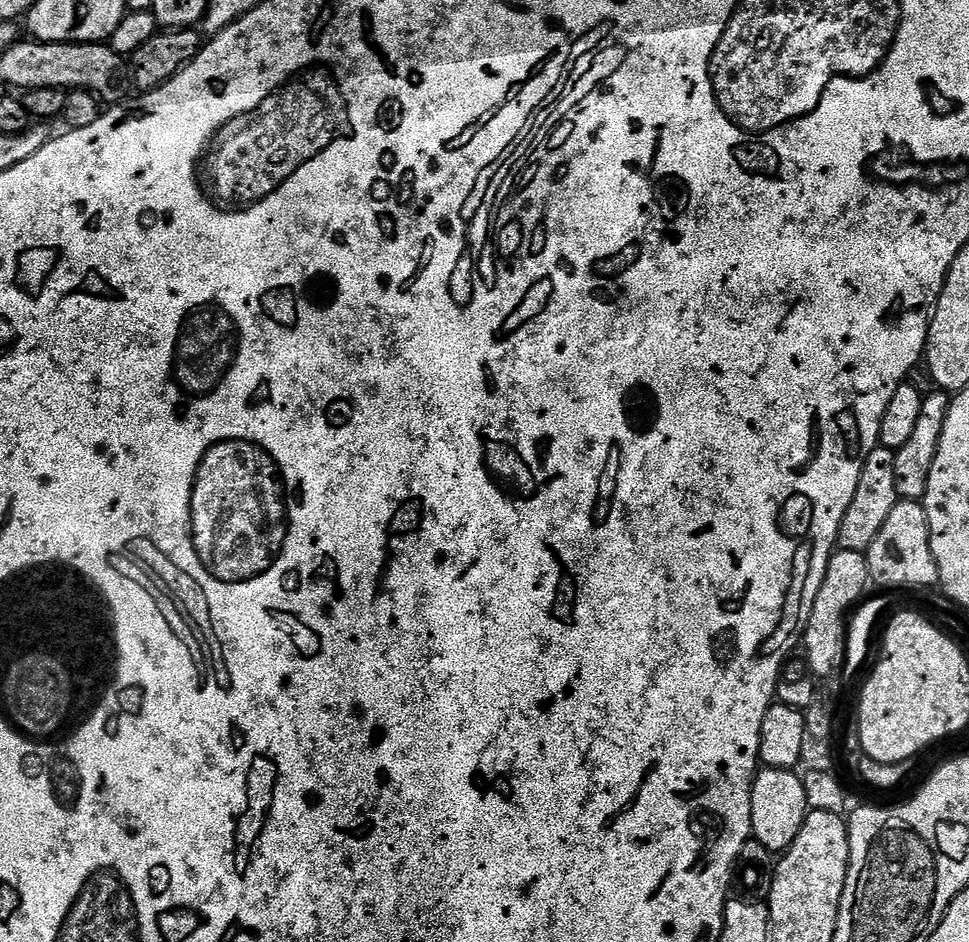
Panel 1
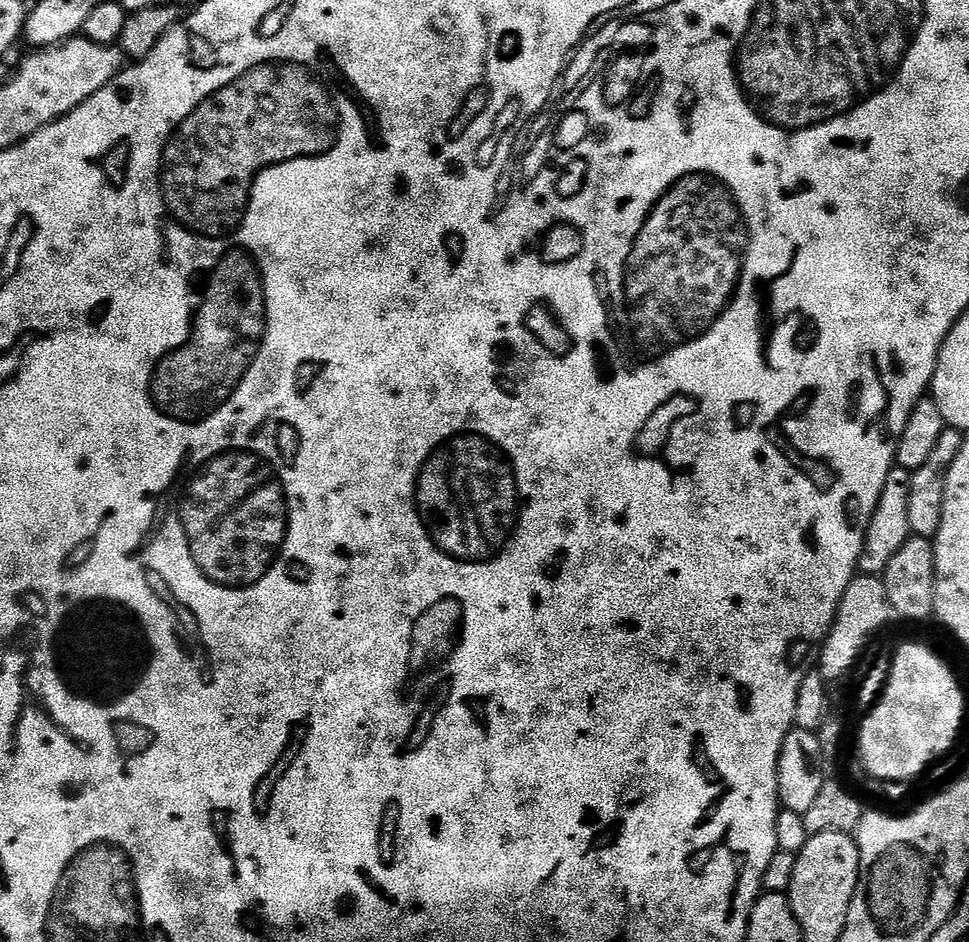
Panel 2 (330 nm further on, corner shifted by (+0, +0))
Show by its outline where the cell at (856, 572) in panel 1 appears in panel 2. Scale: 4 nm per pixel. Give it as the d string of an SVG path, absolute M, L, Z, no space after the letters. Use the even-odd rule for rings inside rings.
M863 574L853 576L850 586L846 586L846 594L842 594L842 602L836 611L832 629L828 632L824 643L820 645L818 671L822 679L825 682L840 681L840 672L844 672L848 664L852 664L856 648L864 644L865 638L877 635L881 631L880 627L887 622L888 616L890 617L890 609L883 579L880 576Z

